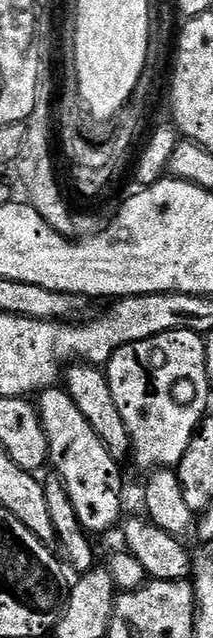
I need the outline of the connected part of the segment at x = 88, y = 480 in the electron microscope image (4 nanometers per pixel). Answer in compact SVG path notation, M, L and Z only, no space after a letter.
M52 388L42 391L38 395L37 405L39 419L43 422L43 431L47 437L47 453L50 465L55 465L54 473L65 484L65 492L69 492L69 500L73 500L73 508L77 512L77 520L92 535L103 534L120 525L123 514L123 474L119 471L120 463L101 444L97 432L89 428L89 420L81 416L81 408L73 404L73 400L67 394L66 389Z

